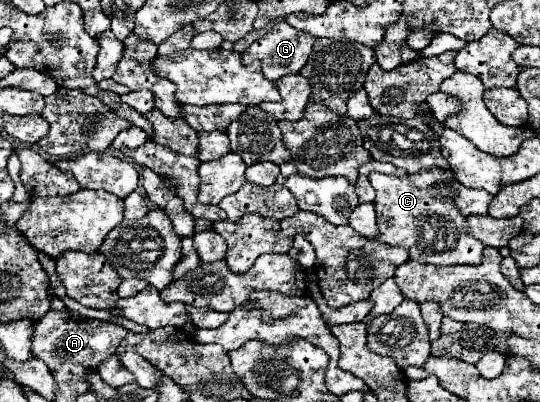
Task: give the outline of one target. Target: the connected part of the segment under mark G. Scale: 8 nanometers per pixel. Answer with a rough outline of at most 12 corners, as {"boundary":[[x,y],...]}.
{"boundary":[[280,22],[244,50],[264,78],[298,74],[314,36]]}

